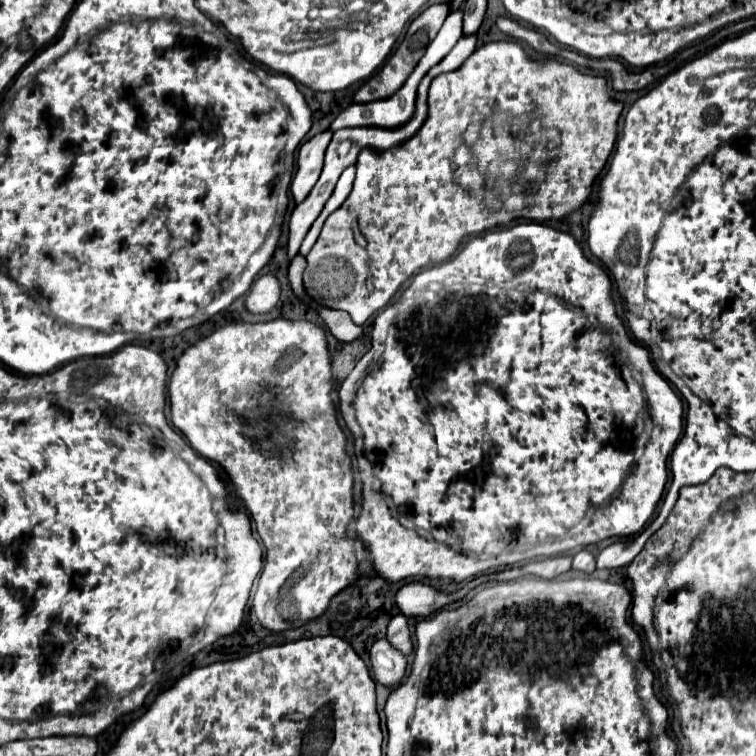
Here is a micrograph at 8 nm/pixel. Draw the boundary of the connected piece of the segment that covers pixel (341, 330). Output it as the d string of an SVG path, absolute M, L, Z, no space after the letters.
M330 309L328 313L320 313L320 317L324 319L330 333L340 341L348 343L348 341L354 341L354 339L358 339L362 335L362 327L356 325L352 321L352 317L348 317L348 313L344 313L344 311Z

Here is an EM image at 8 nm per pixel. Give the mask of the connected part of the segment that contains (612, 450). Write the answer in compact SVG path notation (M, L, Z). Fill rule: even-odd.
M518 223L514 224L508 228L497 228L494 231L486 231L486 233L482 233L482 235L478 235L478 237L472 237L460 251L458 251L458 255L454 257L451 261L435 266L428 271L423 271L416 276L413 277L411 285L404 291L401 298L399 298L395 303L391 303L387 308L380 311L377 318L373 323L373 331L371 335L371 349L358 361L358 365L354 367L354 371L346 377L346 381L340 385L340 413L344 413L344 415L354 415L354 411L352 411L352 397L354 397L354 391L356 391L356 385L358 385L358 381L364 377L364 371L368 371L370 369L370 365L372 363L376 363L376 361L380 361L380 353L384 353L382 355L382 361L378 363L378 365L374 365L372 367L372 371L368 371L368 375L364 377L364 381L360 383L360 389L356 391L356 399L354 399L354 407L356 407L356 417L358 417L358 421L360 421L360 425L362 425L362 431L364 431L364 445L366 445L366 451L368 453L372 453L374 457L376 457L376 467L374 467L374 473L380 477L380 481L382 481L382 489L384 489L384 493L390 497L390 501L392 501L392 505L396 507L396 511L398 513L404 513L404 515L408 515L418 527L422 527L422 529L426 529L426 531L430 531L432 533L432 537L436 539L436 541L428 541L428 539L424 539L424 537L420 537L414 529L406 529L406 527L402 527L400 523L398 523L398 519L396 517L392 517L392 513L390 513L390 507L388 507L388 503L384 501L384 495L382 495L382 491L380 489L374 489L374 487L364 487L364 503L362 503L362 513L360 513L360 517L358 517L358 523L356 523L356 529L358 529L358 533L360 533L360 541L362 543L366 543L366 547L368 547L368 551L370 551L370 555L372 555L372 561L374 561L374 567L376 567L376 571L386 579L386 581L390 581L390 583L394 583L394 581L400 581L400 579L406 579L406 577L450 577L450 579L454 579L454 581L464 581L464 579L472 578L474 575L478 575L478 573L483 573L489 569L497 568L500 566L513 566L518 563L524 561L530 561L537 559L538 557L546 558L552 557L552 555L560 555L560 553L566 553L566 551L572 551L572 549L576 549L576 547L584 547L584 545L590 545L590 543L598 543L598 541L602 541L602 539L606 539L606 537L628 537L628 535L634 535L634 533L640 533L642 531L642 527L644 527L644 523L648 521L648 517L654 513L654 509L656 509L656 503L660 501L660 497L662 497L662 491L664 491L664 485L666 485L666 477L668 477L668 471L666 471L666 461L668 461L668 455L672 453L672 449L674 449L674 445L678 443L678 439L682 437L682 413L684 413L684 407L682 407L682 399L674 393L674 389L670 387L670 383L660 375L660 373L656 373L656 369L654 369L654 365L650 363L650 357L648 357L648 351L642 347L642 345L638 345L638 343L632 343L630 339L628 339L628 335L626 335L626 329L624 329L624 325L622 325L622 321L618 319L618 315L616 315L616 307L614 307L614 301L612 301L612 297L610 297L610 279L608 279L608 275L606 275L606 271L600 267L600 265L596 265L596 263L592 263L592 261L588 261L586 257L584 257L584 253L582 253L582 249L580 249L580 245L574 241L574 237L572 235L568 235L568 233L560 233L560 231L556 231L556 229L552 229L551 226L543 223ZM570 305L576 305L576 307L580 307L586 315L592 315L592 317L596 317L600 323L596 323L596 321L592 321L592 319L588 319L586 315L582 315L582 311L580 309L572 309ZM610 333L616 333L618 337L620 337L620 349L624 349L626 351L626 355L628 355L628 363L642 375L642 386L641 384L632 379L632 375L630 375L630 371L626 366L618 367L618 363L614 361L614 357L612 357L612 351L610 351L610 341L612 341L612 337L610 337ZM642 389L644 389L644 393L646 393L646 403L648 403L648 413L650 413L650 417L652 417L652 433L650 433L650 439L648 439L648 443L646 443L646 449L644 449L644 455L642 455L642 459L636 463L636 467L632 469L632 465L634 465L634 453L632 453L632 449L634 449L634 441L636 441L636 437L642 433L642 429L644 429L644 413L646 413L646 407L644 407L644 395L642 395ZM620 489L620 493L610 501L610 505L608 507L598 507L598 505L602 505L604 501L608 501L616 491Z

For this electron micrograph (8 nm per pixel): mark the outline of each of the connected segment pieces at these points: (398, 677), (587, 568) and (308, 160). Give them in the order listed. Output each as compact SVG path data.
M386 637L374 641L370 663L374 679L382 685L398 685L406 673L406 657Z
M582 549L574 555L574 561L572 561L572 567L578 569L578 571L584 571L584 573L592 573L596 569L596 559L590 551Z
M322 131L316 137L312 137L310 141L306 141L300 147L298 153L298 169L296 175L292 179L292 195L296 199L296 203L304 201L306 195L312 191L312 187L316 185L320 173L322 173L322 165L324 165L324 153L328 147L328 141L332 139L332 131Z

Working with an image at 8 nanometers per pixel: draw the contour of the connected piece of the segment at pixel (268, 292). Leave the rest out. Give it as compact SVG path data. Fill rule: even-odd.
M262 275L250 287L246 307L252 313L268 313L280 299L280 281L274 275Z

